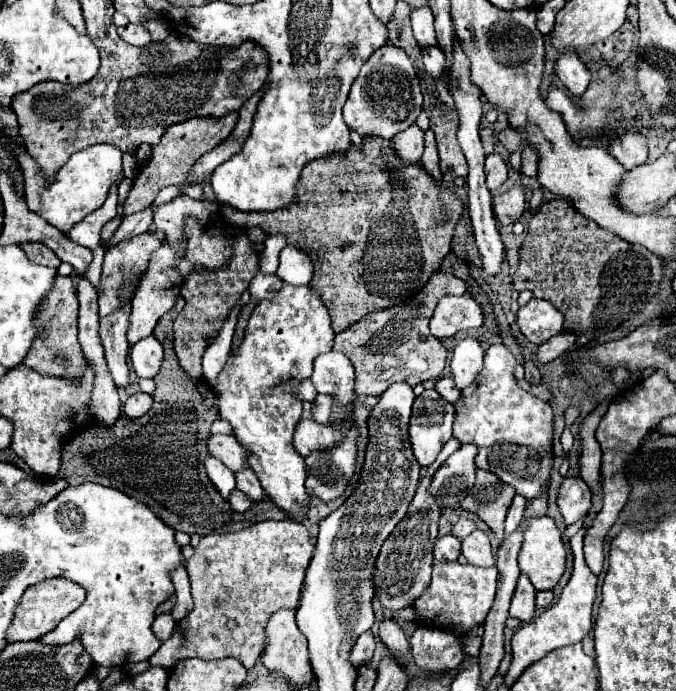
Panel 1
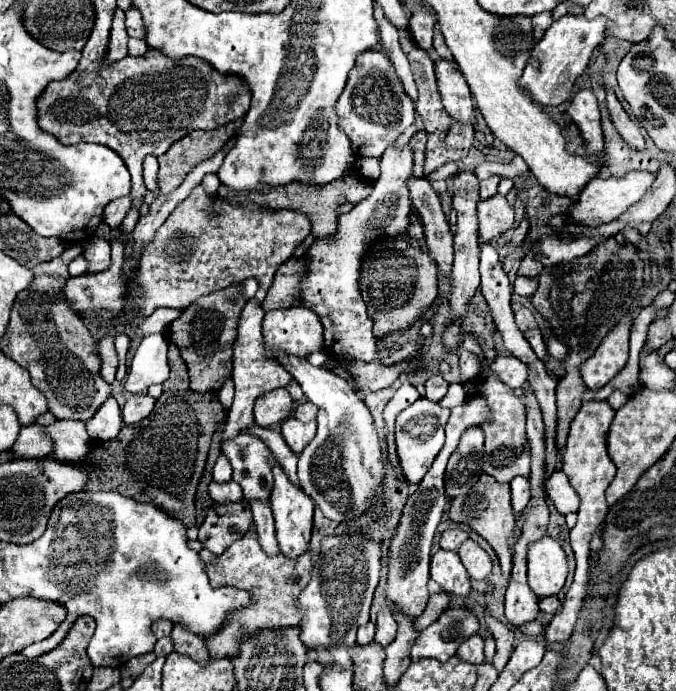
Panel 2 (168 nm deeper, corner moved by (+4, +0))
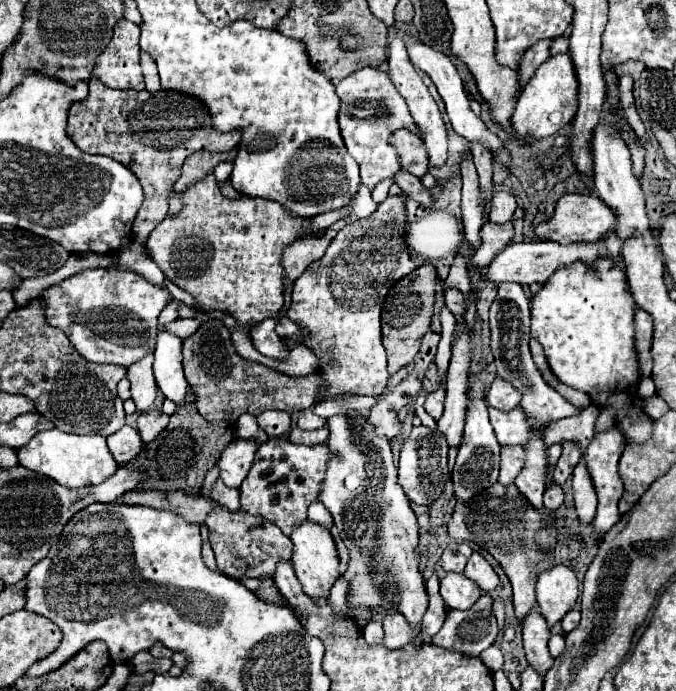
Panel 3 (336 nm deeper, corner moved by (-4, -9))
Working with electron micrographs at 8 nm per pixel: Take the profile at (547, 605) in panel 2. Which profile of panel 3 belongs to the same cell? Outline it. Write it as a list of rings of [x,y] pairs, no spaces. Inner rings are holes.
[[[569,611],[565,617],[563,617],[563,621],[561,621],[561,627],[563,627],[563,631],[565,633],[569,633],[569,631],[573,631],[577,625],[579,625],[579,619],[581,619],[581,615],[579,615],[579,611]]]

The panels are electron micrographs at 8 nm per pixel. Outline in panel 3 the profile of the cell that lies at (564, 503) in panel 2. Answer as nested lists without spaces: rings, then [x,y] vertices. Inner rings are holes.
[[[551,485],[543,493],[543,505],[549,511],[555,511],[563,503],[563,489],[559,485]]]

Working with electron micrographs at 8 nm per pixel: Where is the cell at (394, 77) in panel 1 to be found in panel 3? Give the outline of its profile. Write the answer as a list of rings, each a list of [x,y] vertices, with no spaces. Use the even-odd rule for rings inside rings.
[[[365,67],[355,75],[341,79],[335,89],[341,99],[337,121],[345,147],[361,167],[361,183],[375,187],[379,181],[389,179],[391,175],[395,175],[395,171],[401,169],[399,163],[395,163],[395,151],[391,151],[389,137],[401,127],[413,127],[407,103],[403,103],[403,97],[395,91],[389,75],[373,67]]]

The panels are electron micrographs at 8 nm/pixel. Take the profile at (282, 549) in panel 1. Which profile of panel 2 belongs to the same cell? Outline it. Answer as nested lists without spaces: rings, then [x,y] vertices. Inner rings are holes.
[[[251,528],[243,538],[233,542],[223,554],[215,556],[213,562],[205,564],[207,576],[211,586],[235,586],[251,594],[249,606],[233,610],[227,614],[219,632],[205,638],[205,646],[209,650],[209,660],[217,658],[235,658],[239,654],[239,642],[257,634],[261,630],[275,630],[275,628],[289,628],[299,626],[299,612],[295,610],[295,598],[299,590],[309,582],[311,576],[311,552],[303,552],[297,558],[289,558],[283,552],[269,556],[259,540],[255,528]]]

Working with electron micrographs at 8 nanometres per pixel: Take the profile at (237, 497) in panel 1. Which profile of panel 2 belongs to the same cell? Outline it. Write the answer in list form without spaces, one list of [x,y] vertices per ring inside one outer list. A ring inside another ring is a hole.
[[[211,482],[211,484],[209,484],[209,496],[211,496],[217,504],[241,502],[241,500],[243,500],[243,492],[241,492],[241,488],[239,488],[237,482],[227,482],[227,484]]]

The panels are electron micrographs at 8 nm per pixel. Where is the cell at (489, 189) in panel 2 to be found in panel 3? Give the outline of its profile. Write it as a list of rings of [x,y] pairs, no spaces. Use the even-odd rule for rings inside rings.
[[[495,191],[495,197],[491,201],[491,223],[509,223],[513,221],[513,211],[517,209],[517,201],[507,191]]]

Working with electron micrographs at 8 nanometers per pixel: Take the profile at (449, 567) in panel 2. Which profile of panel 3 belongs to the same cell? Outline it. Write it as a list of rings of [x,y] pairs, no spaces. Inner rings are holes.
[[[447,573],[447,577],[441,579],[441,597],[449,609],[465,611],[481,597],[481,589],[465,575]]]

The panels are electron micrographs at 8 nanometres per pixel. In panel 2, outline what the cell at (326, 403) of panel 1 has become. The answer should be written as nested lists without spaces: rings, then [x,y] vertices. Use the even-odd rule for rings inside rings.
[[[305,402],[305,404],[299,404],[295,410],[293,410],[293,416],[299,418],[301,422],[311,422],[317,418],[317,406],[313,402]]]

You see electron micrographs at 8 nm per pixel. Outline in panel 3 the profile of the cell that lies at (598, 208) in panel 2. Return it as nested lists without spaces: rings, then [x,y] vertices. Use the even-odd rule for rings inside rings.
[[[563,195],[555,207],[553,217],[535,227],[535,237],[541,241],[557,241],[561,245],[591,243],[591,241],[597,241],[603,233],[607,233],[613,225],[615,225],[613,211],[599,197],[595,197],[595,195]]]

